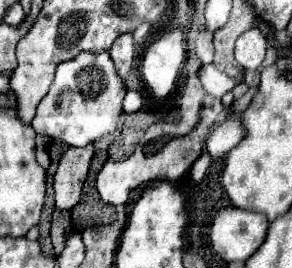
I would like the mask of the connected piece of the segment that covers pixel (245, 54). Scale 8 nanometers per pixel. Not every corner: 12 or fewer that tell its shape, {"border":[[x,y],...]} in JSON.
{"border":[[250,28],[236,40],[234,56],[246,70],[258,70],[266,38]]}

